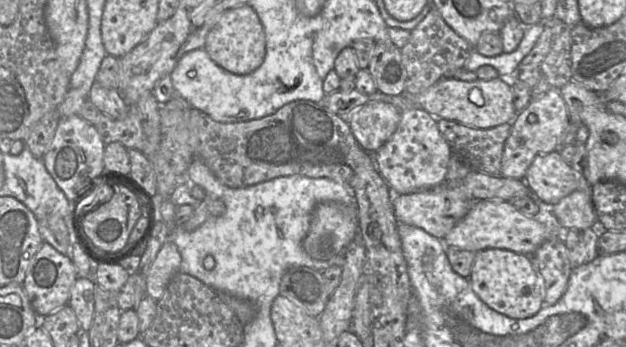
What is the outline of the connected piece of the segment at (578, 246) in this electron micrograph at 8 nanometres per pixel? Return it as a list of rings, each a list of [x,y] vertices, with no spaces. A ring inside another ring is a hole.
[[[597,220],[592,228],[570,229],[562,232],[572,270],[598,257],[597,242],[604,230],[606,229]]]

